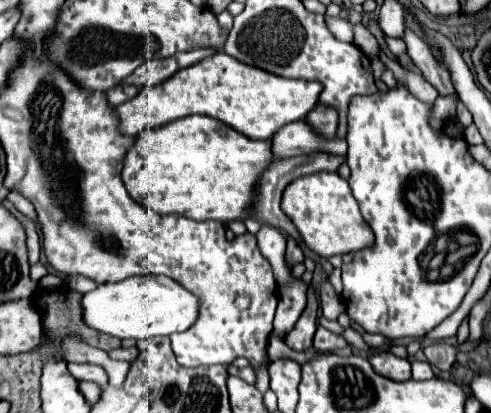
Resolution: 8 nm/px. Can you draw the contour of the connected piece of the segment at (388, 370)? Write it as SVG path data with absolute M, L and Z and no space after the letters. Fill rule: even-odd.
M382 352L382 354L374 354L370 358L370 364L374 366L374 370L378 374L384 374L390 380L402 382L402 380L410 380L412 372L410 372L410 362L406 358L398 358L394 354Z

